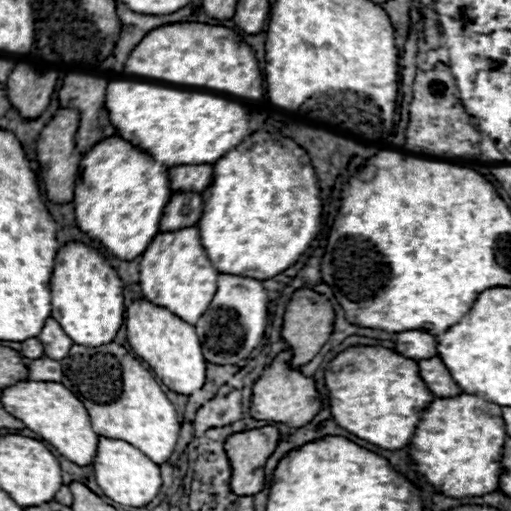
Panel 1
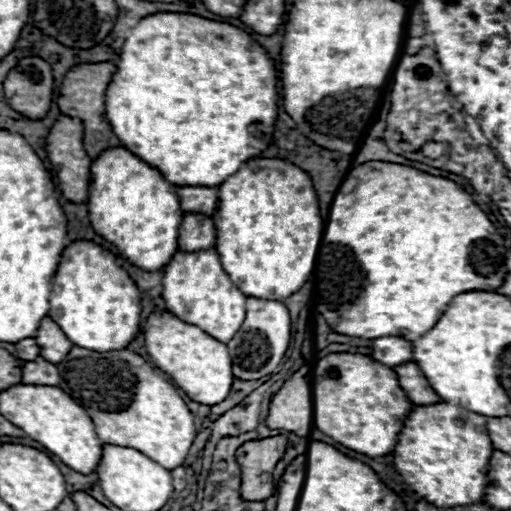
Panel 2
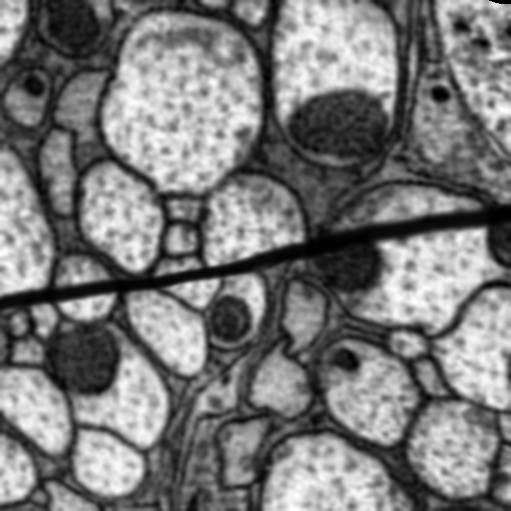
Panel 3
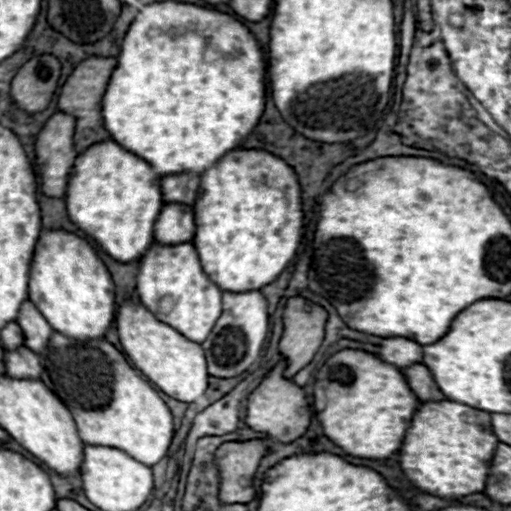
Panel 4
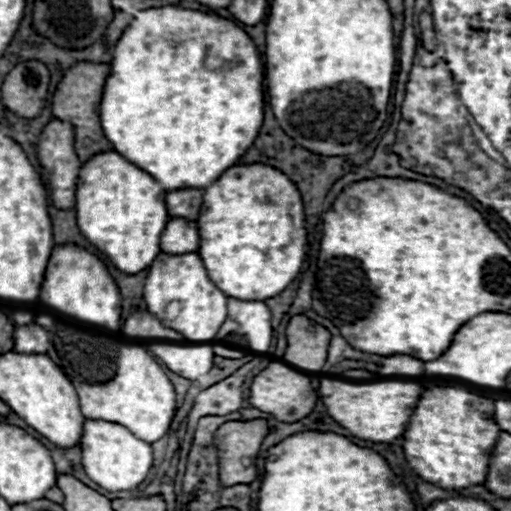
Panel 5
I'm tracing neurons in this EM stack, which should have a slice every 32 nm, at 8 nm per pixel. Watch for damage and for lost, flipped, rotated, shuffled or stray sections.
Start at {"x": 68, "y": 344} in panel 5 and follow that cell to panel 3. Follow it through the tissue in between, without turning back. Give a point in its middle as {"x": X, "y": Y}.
{"x": 112, "y": 385}

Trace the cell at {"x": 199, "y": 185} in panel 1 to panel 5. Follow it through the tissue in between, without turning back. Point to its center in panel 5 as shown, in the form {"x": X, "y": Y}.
{"x": 180, "y": 202}

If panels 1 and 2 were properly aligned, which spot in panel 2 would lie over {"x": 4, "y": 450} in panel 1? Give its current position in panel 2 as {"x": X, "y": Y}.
{"x": 5, "y": 461}

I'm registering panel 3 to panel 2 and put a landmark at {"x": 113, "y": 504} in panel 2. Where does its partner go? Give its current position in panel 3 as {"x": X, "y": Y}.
{"x": 86, "y": 491}

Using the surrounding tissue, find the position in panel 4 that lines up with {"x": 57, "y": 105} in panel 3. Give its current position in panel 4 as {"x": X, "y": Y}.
{"x": 63, "y": 92}

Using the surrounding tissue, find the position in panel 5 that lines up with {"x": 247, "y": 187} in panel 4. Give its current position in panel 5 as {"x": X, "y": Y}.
{"x": 250, "y": 205}

